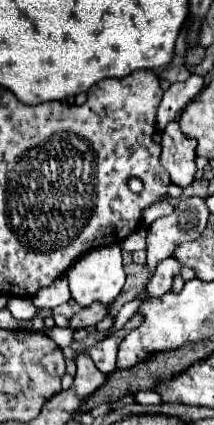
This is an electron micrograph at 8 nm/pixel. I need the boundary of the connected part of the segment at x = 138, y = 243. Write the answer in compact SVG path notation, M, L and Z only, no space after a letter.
M143 228L131 232L131 234L121 242L121 250L125 250L125 252L143 250L143 246L145 246L145 230L143 230Z

